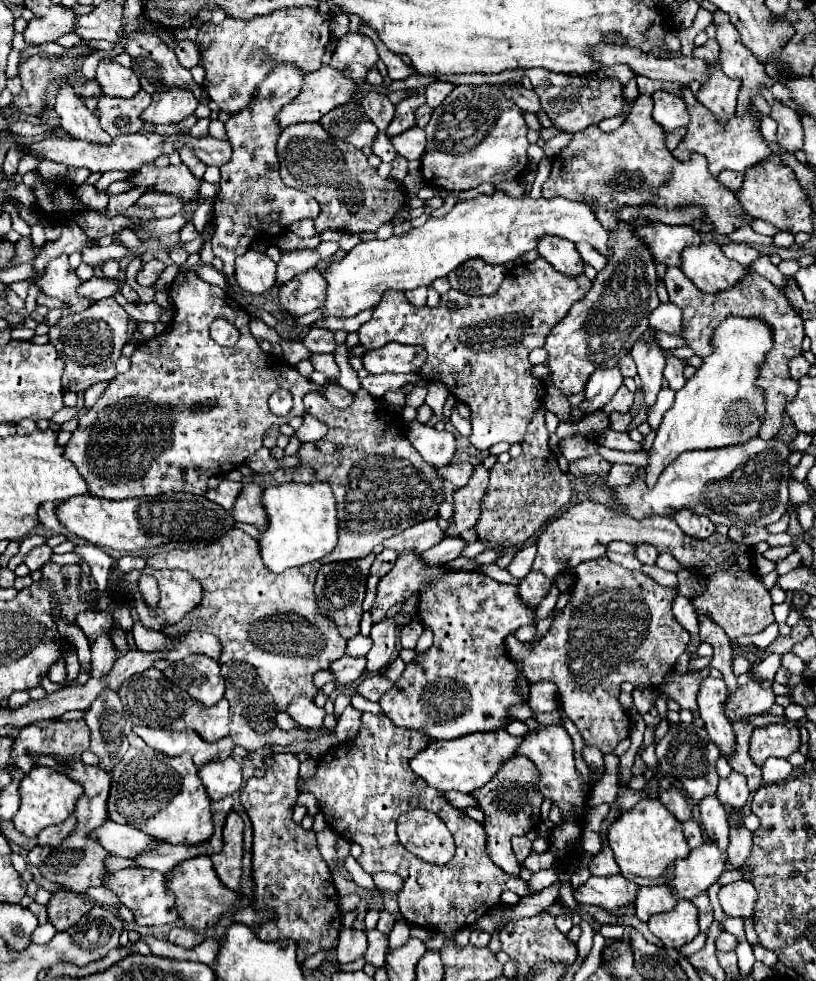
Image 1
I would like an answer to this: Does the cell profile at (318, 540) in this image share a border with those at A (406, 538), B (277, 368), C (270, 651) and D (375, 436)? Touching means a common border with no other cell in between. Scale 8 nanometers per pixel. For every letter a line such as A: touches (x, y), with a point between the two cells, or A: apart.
A: apart
B: apart
C: touches (287, 568)
D: touches (336, 508)

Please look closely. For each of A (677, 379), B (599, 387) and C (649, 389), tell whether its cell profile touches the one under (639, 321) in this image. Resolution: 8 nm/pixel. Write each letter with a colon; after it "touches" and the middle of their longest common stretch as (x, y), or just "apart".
A: apart
B: touches (595, 370)
C: touches (634, 342)

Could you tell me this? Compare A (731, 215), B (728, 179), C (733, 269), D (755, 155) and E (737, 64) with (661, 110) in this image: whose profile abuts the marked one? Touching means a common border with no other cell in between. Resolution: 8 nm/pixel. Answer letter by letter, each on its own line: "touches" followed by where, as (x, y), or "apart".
A: touches (653, 118)
B: apart
C: apart
D: touches (688, 109)
E: apart

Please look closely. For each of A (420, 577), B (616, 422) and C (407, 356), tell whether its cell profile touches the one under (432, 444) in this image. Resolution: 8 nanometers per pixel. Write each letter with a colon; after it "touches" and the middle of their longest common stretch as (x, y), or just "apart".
A: apart
B: apart
C: apart

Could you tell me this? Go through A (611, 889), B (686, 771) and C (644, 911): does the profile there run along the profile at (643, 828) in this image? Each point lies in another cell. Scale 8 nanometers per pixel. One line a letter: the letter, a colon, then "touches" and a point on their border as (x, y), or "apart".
A: touches (628, 879)
B: apart
C: touches (652, 884)

